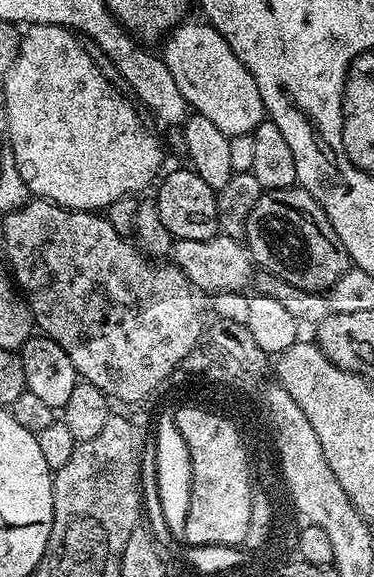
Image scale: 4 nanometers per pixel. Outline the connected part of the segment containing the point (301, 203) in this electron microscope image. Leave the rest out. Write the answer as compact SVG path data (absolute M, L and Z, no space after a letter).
M300 187L268 189L260 195L252 207L252 215L248 215L244 244L259 270L313 293L330 289L352 267L344 243L336 235L336 227L332 227L320 203Z

